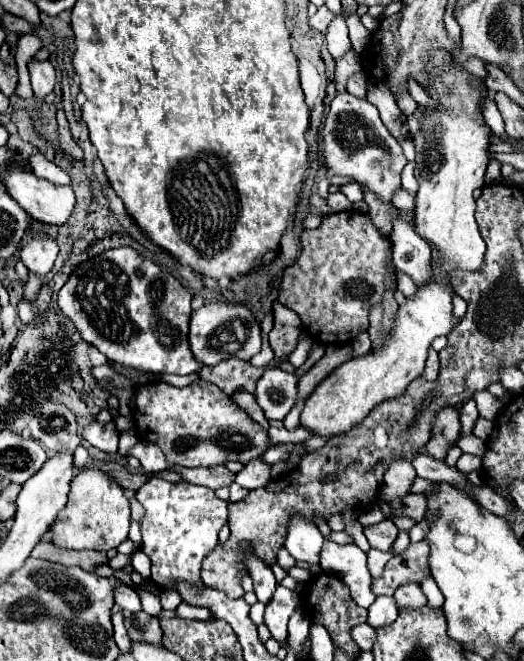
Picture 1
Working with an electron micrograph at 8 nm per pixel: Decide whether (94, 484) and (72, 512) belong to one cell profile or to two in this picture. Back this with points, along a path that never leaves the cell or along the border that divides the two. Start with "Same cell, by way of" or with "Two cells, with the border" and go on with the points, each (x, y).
Same cell, by way of (88, 500)

